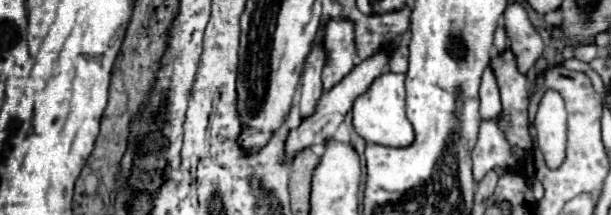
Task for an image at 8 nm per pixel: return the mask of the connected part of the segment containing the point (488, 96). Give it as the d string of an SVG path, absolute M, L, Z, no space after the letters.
M488 66L482 76L482 86L480 86L480 116L482 120L492 120L500 114L502 104L500 104L500 90L496 84L496 76L492 68Z

